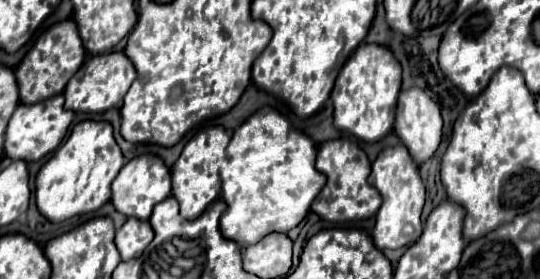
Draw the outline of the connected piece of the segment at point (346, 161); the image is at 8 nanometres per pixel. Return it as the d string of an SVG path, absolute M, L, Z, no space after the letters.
M338 138L324 142L318 150L316 158L316 170L326 174L328 182L322 188L322 192L312 202L312 212L316 212L320 218L330 222L346 222L346 220L364 220L376 214L380 208L380 194L374 186L368 184L370 176L370 160L366 152L348 138Z

